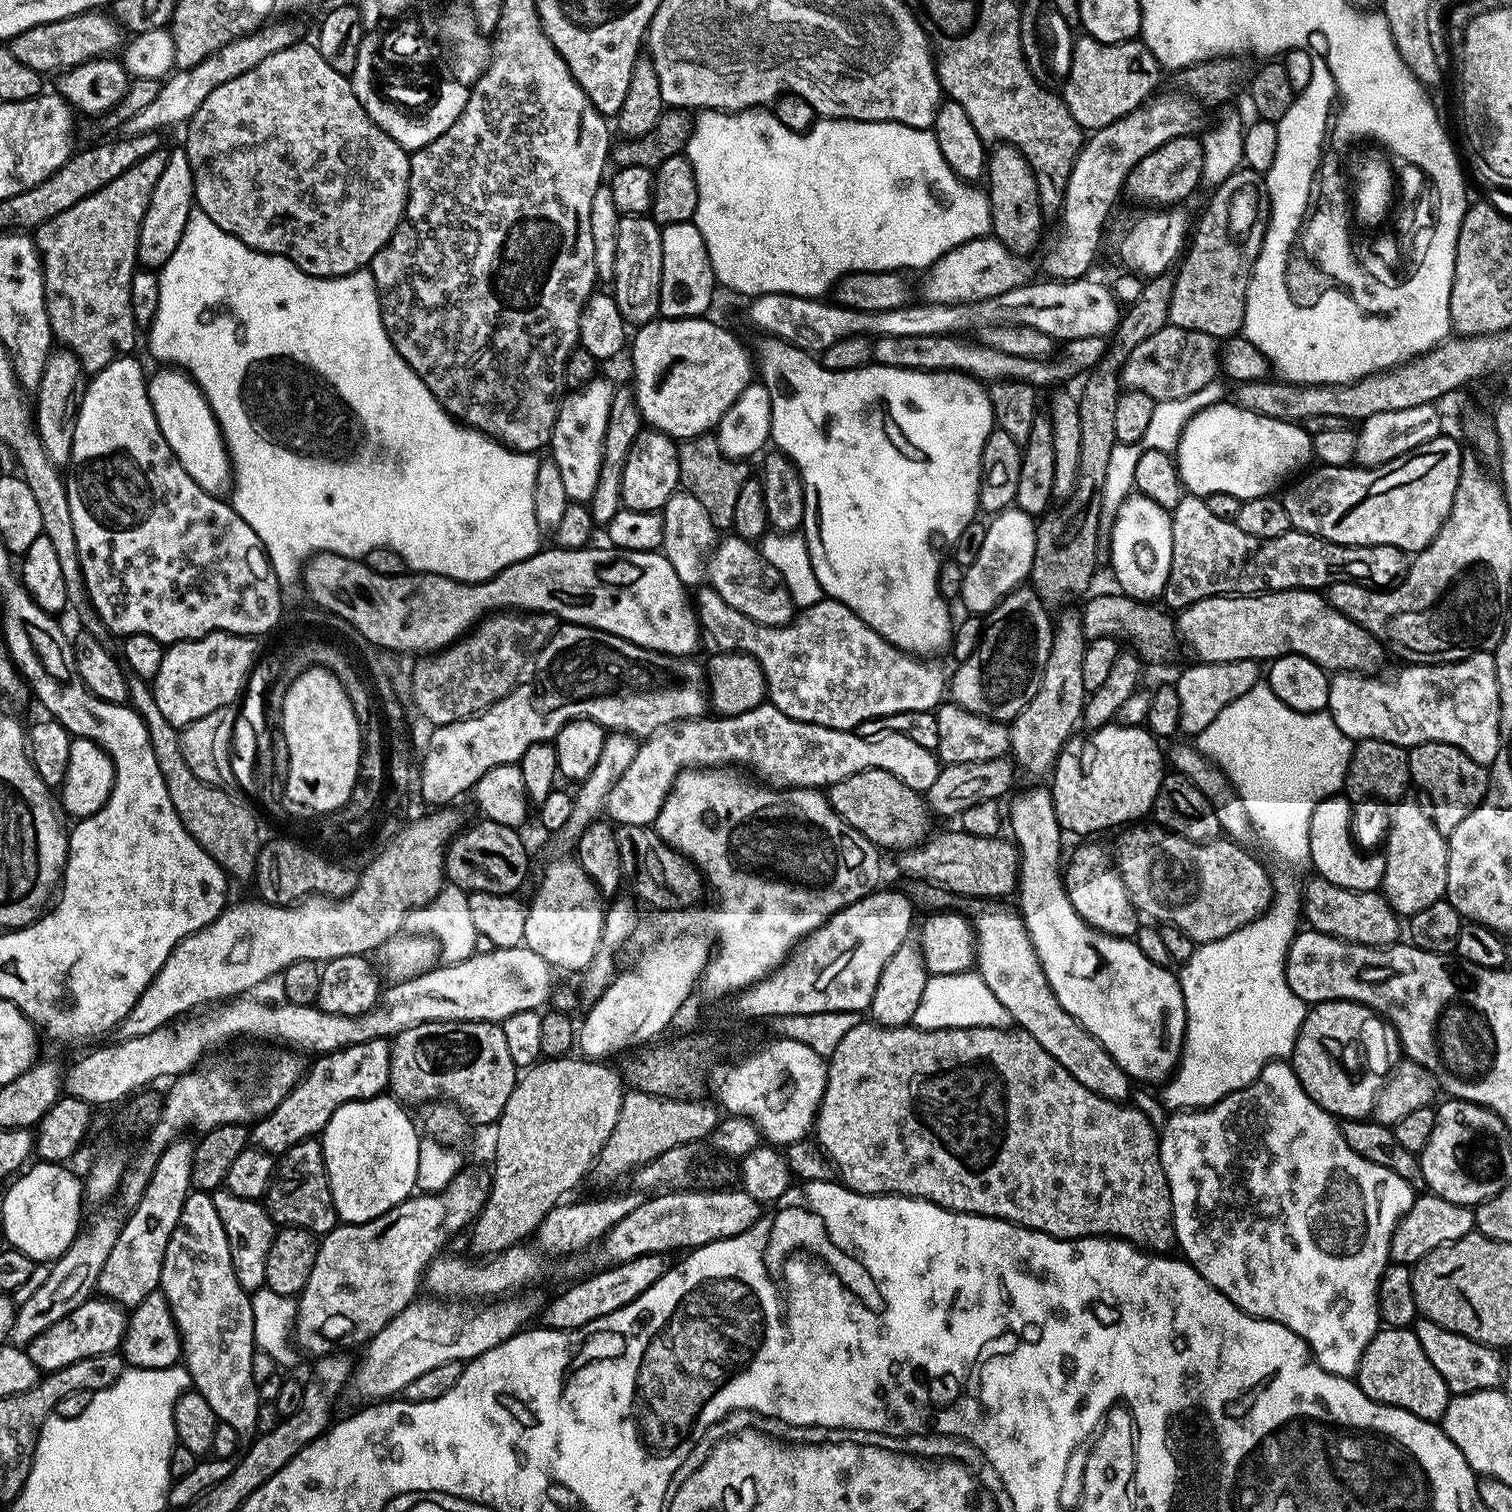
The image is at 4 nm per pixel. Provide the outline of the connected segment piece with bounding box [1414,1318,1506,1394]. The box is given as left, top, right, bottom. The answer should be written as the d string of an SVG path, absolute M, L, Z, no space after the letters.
M1420 1318L1415 1321L1414 1331L1418 1342L1422 1342L1422 1350L1426 1350L1426 1358L1430 1358L1434 1370L1442 1374L1449 1393L1490 1392L1501 1387L1504 1378L1505 1357L1489 1344L1474 1342L1454 1330L1446 1330L1433 1320Z

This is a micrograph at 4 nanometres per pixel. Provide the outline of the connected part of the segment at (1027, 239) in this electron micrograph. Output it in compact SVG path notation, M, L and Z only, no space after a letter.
M1013 144L995 145L986 156L987 180L988 204L992 208L991 235L1004 243L1015 256L1027 258L1040 244L1040 227L1046 219L1030 162Z

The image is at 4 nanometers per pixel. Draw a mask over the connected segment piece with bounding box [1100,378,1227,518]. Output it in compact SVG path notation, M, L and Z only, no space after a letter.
M1214 379L1202 386L1202 390L1194 394L1186 395L1182 399L1168 399L1157 401L1153 417L1150 418L1148 429L1138 443L1121 444L1117 443L1111 451L1109 465L1106 468L1106 481L1103 482L1103 489L1100 491L1100 508L1105 517L1111 518L1116 515L1117 506L1131 495L1135 484L1134 469L1138 464L1138 458L1146 449L1162 450L1166 453L1173 453L1184 432L1185 424L1190 417L1210 405L1223 403L1225 401L1226 388L1221 379Z

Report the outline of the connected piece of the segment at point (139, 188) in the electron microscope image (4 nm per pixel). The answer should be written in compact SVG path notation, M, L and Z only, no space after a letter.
M167 151L146 154L126 174L35 229L36 249L44 266L44 301L52 335L76 355L85 373L98 373L119 356L137 351L138 325L130 306L130 290L132 274L138 268L138 234L150 194L154 194L167 161Z

